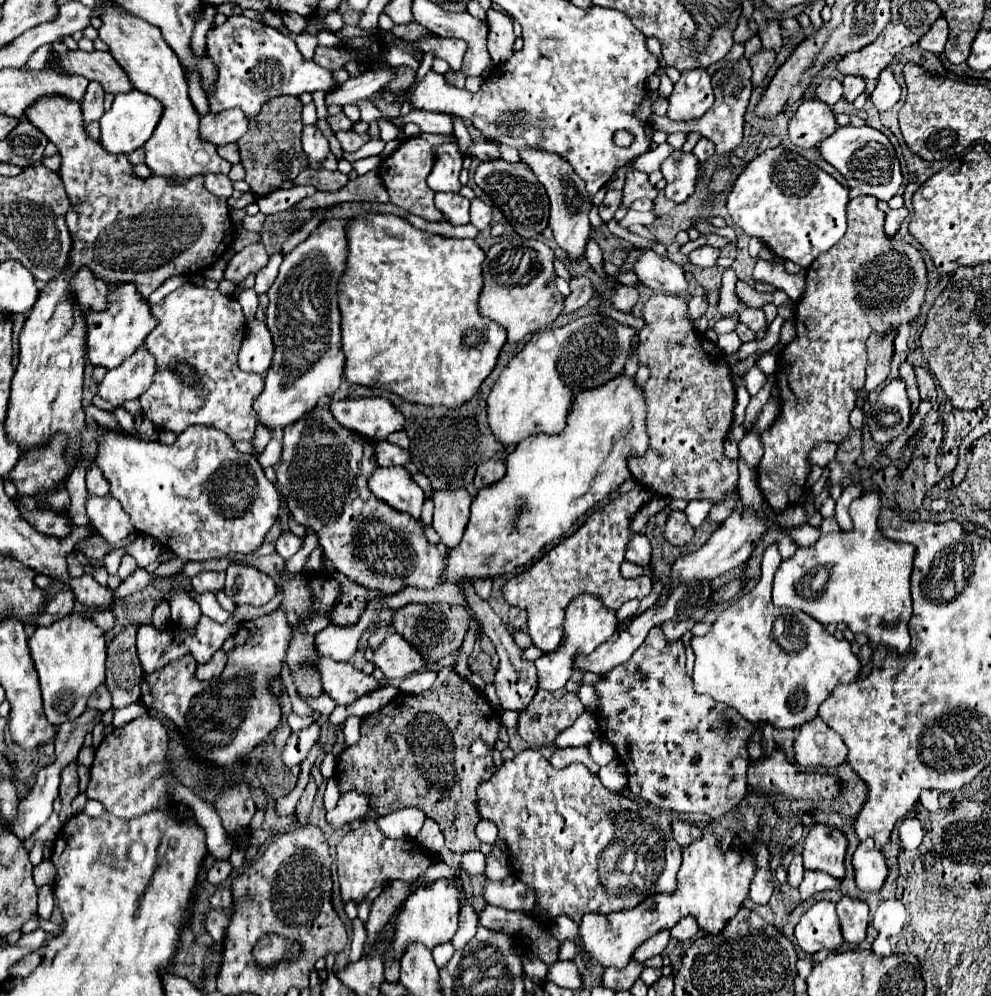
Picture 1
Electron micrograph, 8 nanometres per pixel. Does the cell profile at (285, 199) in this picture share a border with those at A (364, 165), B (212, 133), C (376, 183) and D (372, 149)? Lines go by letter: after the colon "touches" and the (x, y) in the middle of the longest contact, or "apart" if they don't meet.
A: apart
B: apart
C: touches (303, 198)
D: apart

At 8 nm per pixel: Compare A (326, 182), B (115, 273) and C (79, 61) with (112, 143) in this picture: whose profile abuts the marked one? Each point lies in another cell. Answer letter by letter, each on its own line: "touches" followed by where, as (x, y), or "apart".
A: apart
B: touches (110, 152)
C: touches (123, 92)

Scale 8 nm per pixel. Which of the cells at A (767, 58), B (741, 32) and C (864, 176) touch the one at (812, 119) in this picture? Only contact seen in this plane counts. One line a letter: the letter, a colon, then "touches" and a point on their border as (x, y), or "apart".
A: apart
B: apart
C: touches (827, 136)

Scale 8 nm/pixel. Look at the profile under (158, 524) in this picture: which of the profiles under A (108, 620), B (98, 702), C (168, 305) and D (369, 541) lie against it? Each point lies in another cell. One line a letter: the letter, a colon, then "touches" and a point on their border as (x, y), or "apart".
A: apart
B: apart
C: touches (207, 427)
D: touches (279, 493)

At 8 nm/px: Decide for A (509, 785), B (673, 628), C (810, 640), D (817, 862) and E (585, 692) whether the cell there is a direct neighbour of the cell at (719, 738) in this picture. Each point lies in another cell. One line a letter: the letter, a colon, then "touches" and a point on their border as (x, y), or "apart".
A: touches (652, 804)
B: touches (666, 637)
C: touches (721, 702)
D: apart
E: touches (597, 697)

